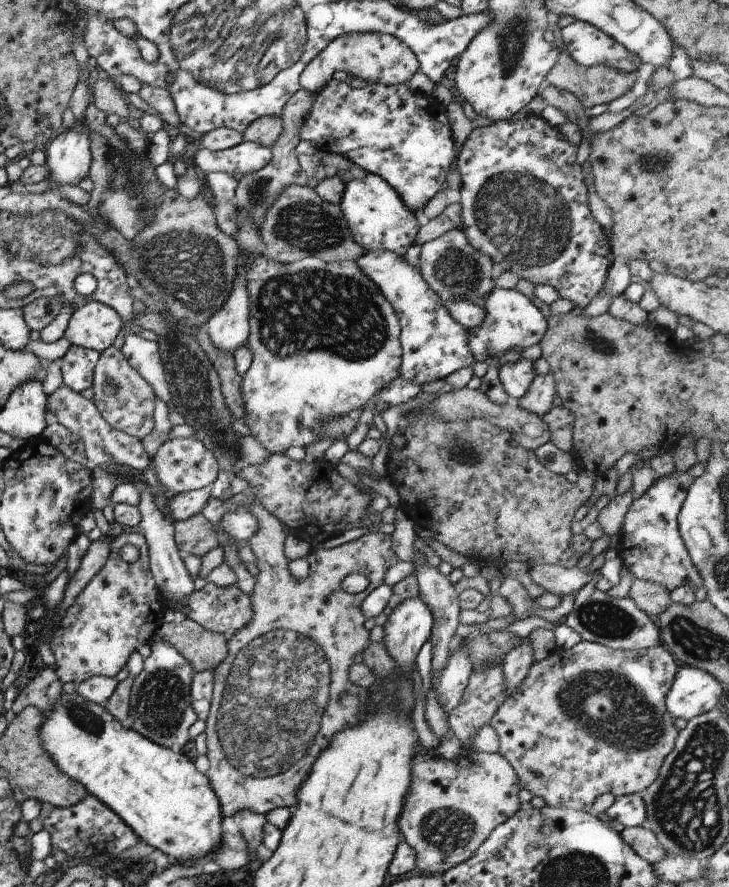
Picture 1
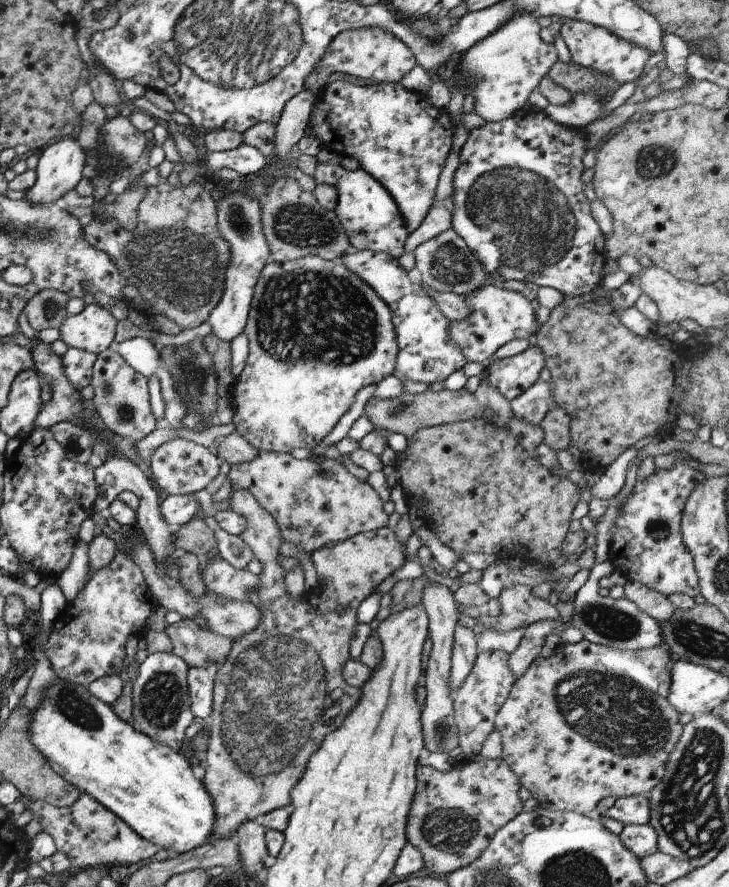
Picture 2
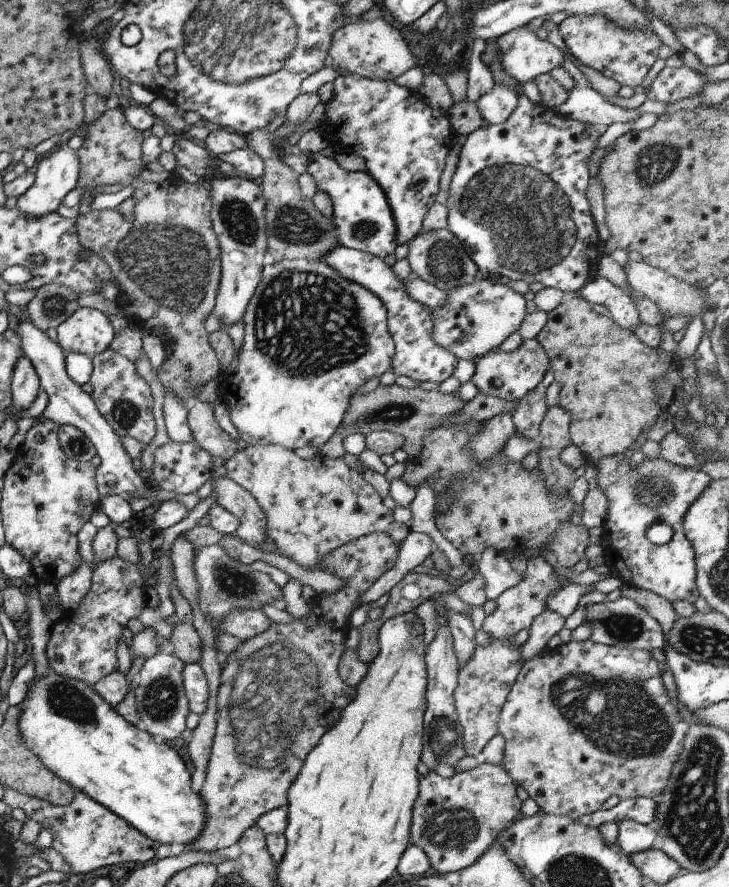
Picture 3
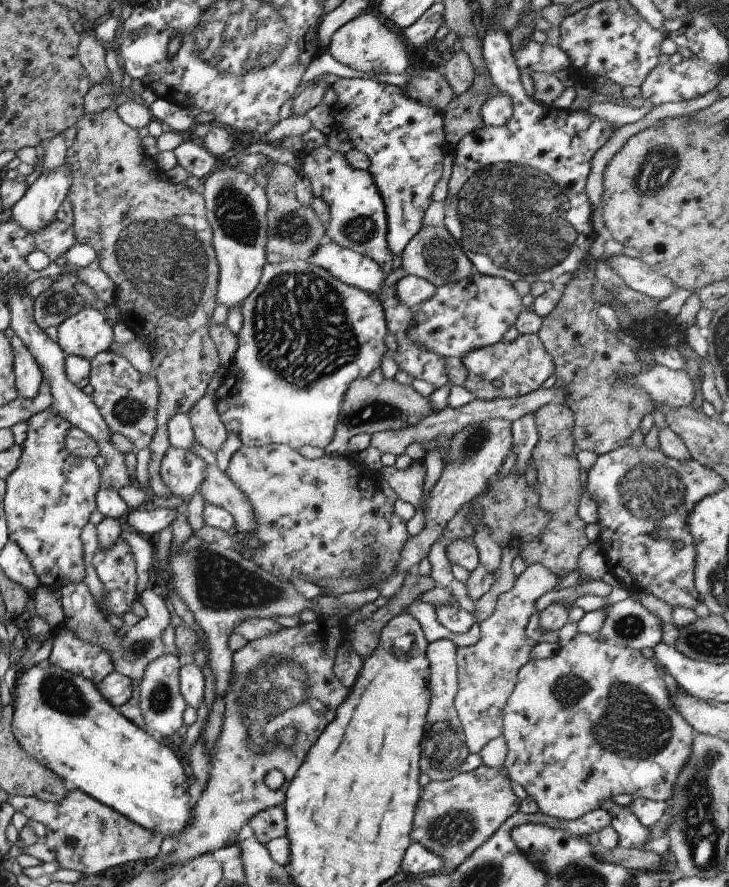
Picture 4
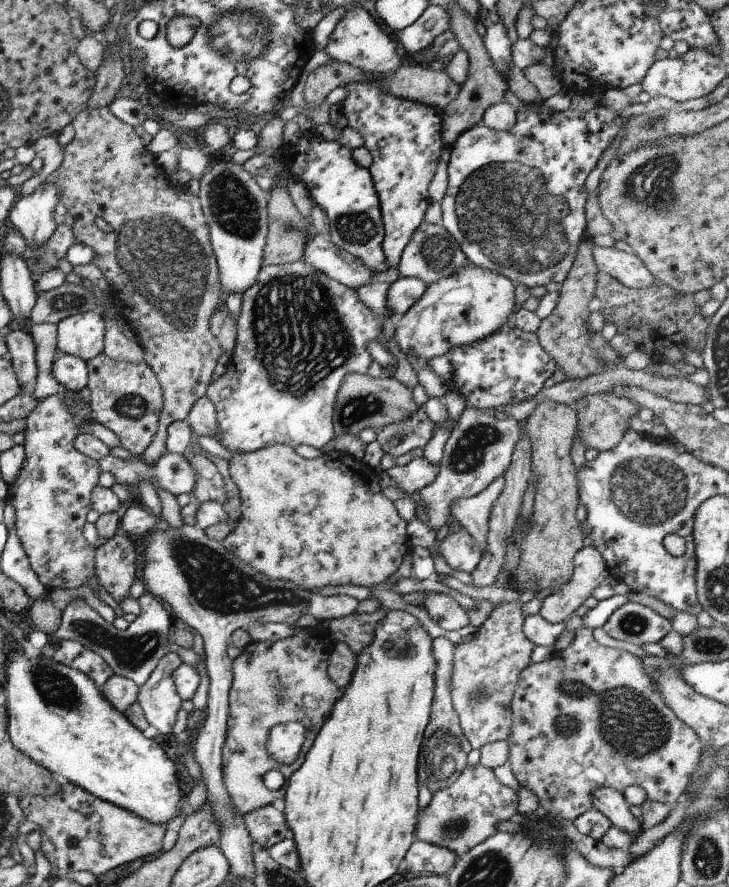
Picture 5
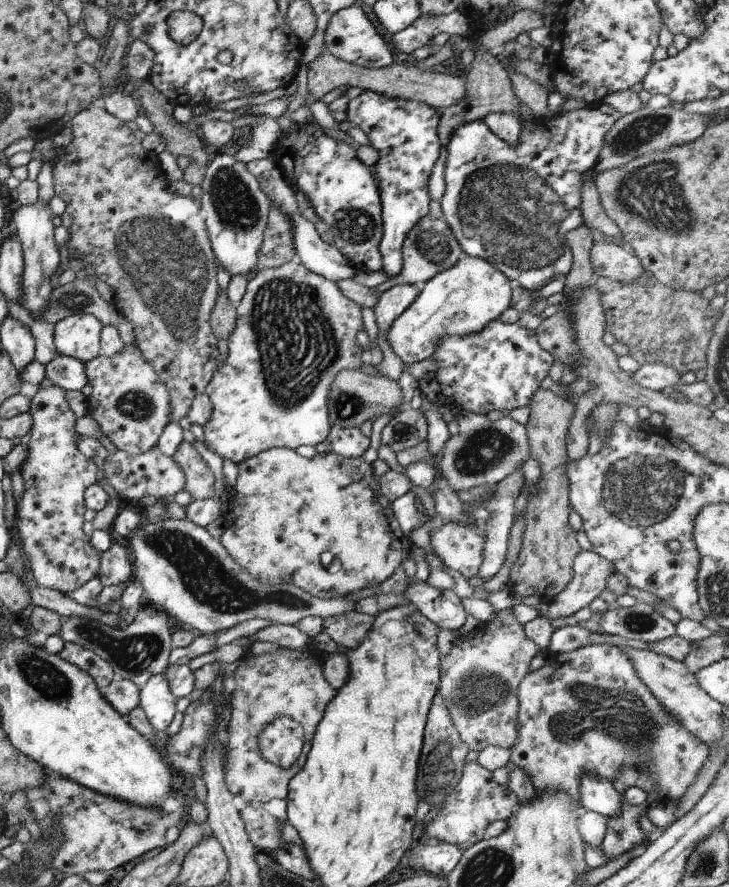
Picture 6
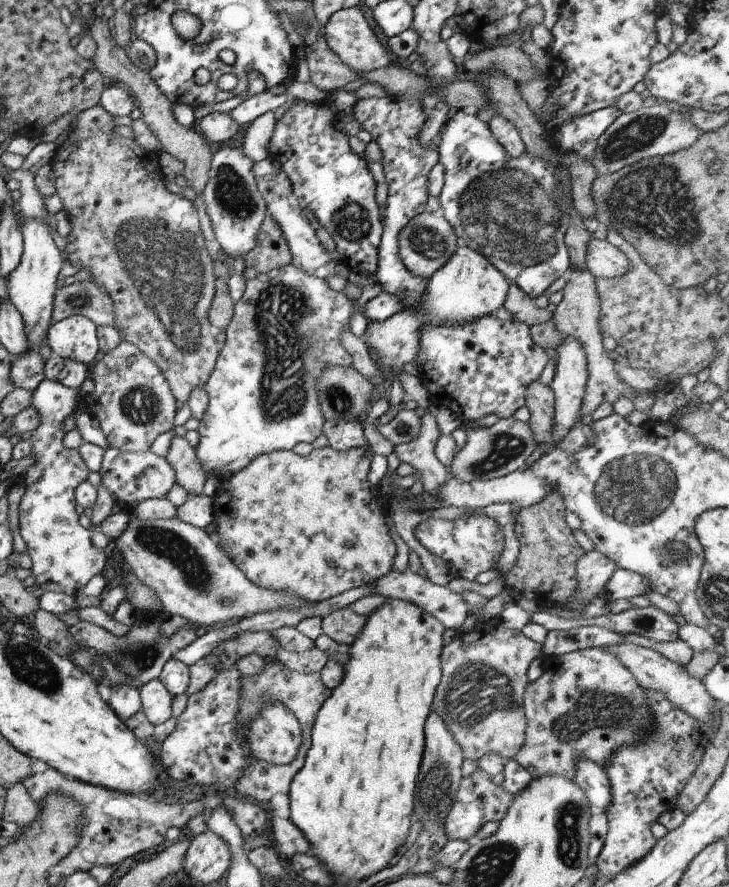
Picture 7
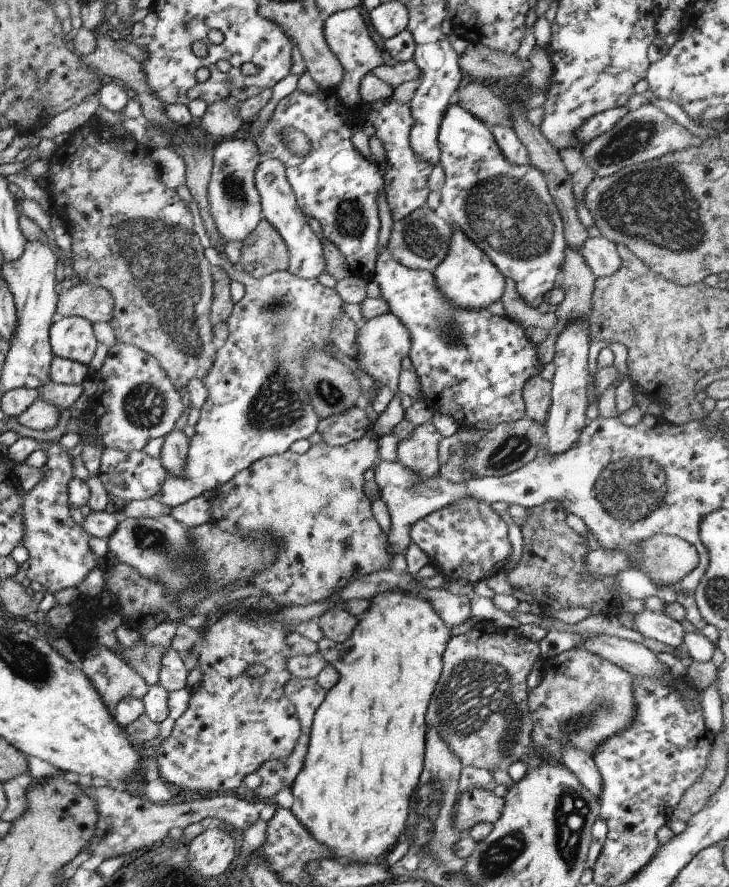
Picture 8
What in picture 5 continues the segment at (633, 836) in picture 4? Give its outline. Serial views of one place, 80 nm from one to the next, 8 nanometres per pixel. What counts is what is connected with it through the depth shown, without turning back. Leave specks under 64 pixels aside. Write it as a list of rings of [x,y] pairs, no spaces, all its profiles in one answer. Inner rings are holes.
[[[594,788],[590,796],[590,806],[608,818],[611,825],[628,832],[634,838],[643,830],[642,825],[631,814],[622,793],[614,788]]]

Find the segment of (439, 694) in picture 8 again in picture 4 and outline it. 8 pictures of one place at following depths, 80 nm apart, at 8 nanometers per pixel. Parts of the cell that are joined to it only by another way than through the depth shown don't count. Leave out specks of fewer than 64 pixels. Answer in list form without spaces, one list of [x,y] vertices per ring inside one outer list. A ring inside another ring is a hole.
[[[535,563],[515,576],[511,589],[496,599],[494,611],[478,623],[480,638],[475,644],[456,647],[456,693],[453,706],[462,724],[469,753],[479,752],[491,739],[502,736],[504,704],[516,683],[517,671],[532,657],[533,643],[524,635],[529,617],[537,612],[534,602],[558,582],[552,572]]]

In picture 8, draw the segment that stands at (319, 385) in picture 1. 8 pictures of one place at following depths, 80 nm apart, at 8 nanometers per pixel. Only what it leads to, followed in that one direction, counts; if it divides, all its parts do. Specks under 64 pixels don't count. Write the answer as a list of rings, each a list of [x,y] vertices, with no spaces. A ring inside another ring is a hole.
[[[213,247],[203,248],[203,255],[210,264],[211,267],[218,267],[223,269],[227,274],[229,280],[240,282],[244,286],[244,293],[241,300],[238,300],[232,306],[232,314],[226,318],[226,324],[228,326],[228,336],[224,340],[224,344],[214,352],[212,365],[202,378],[205,385],[207,396],[205,402],[200,406],[200,413],[197,422],[194,425],[194,435],[188,439],[187,454],[185,457],[185,464],[182,468],[182,478],[175,477],[173,473],[167,473],[162,480],[158,493],[155,493],[153,499],[170,508],[183,504],[190,498],[206,494],[214,491],[219,485],[227,482],[230,478],[233,478],[234,474],[241,472],[244,468],[247,468],[252,462],[259,460],[260,458],[278,455],[288,450],[289,445],[299,439],[306,439],[312,432],[316,431],[316,424],[318,423],[318,416],[313,412],[311,403],[308,401],[308,394],[302,390],[300,386],[300,380],[302,375],[302,354],[307,349],[323,349],[329,354],[325,344],[331,343],[327,338],[332,320],[337,318],[340,311],[342,300],[339,295],[330,288],[323,287],[317,279],[302,279],[295,276],[289,271],[275,271],[268,274],[263,278],[256,279],[249,276],[249,273],[239,269],[237,266],[231,265],[227,258],[220,258],[218,252]]]

